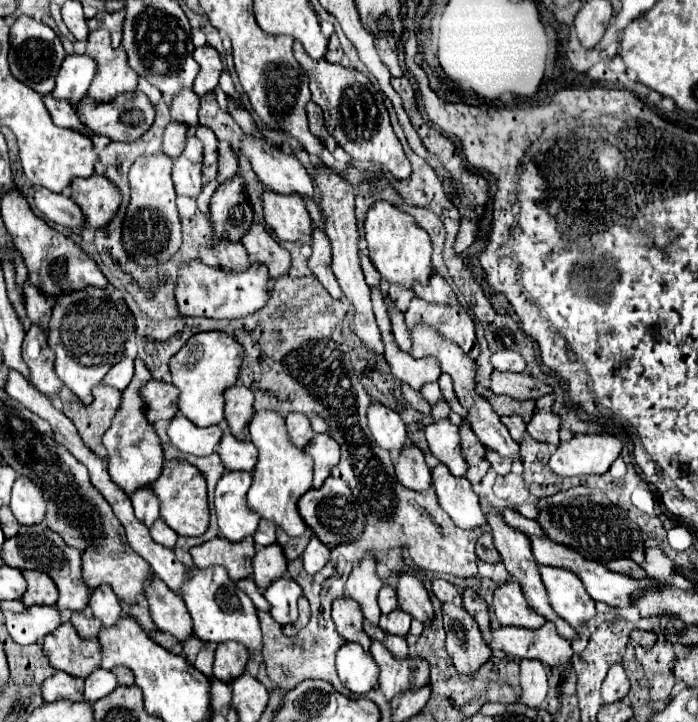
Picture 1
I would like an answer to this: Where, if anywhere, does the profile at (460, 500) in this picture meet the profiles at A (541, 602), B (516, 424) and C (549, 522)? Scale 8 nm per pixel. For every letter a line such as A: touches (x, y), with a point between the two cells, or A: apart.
A: touches (485, 516)
B: apart
C: apart

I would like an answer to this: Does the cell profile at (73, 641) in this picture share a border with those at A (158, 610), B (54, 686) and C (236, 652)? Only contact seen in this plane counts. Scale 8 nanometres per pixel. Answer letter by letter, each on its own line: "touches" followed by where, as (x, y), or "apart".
A: apart
B: touches (70, 673)
C: apart

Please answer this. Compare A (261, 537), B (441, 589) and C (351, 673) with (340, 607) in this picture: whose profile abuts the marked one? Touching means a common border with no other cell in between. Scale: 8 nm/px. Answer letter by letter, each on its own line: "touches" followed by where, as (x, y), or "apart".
A: apart
B: apart
C: touches (359, 645)

